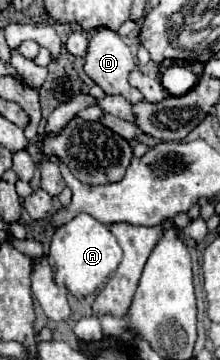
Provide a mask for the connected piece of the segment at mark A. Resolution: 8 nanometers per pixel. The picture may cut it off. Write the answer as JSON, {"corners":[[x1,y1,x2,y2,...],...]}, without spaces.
{"corners":[[77,214,73,220,59,226,49,250,49,262,55,270,57,284,65,284,71,294,79,298,93,294,117,270,121,258,123,250,115,234,111,234,111,230,103,222,89,214]]}

